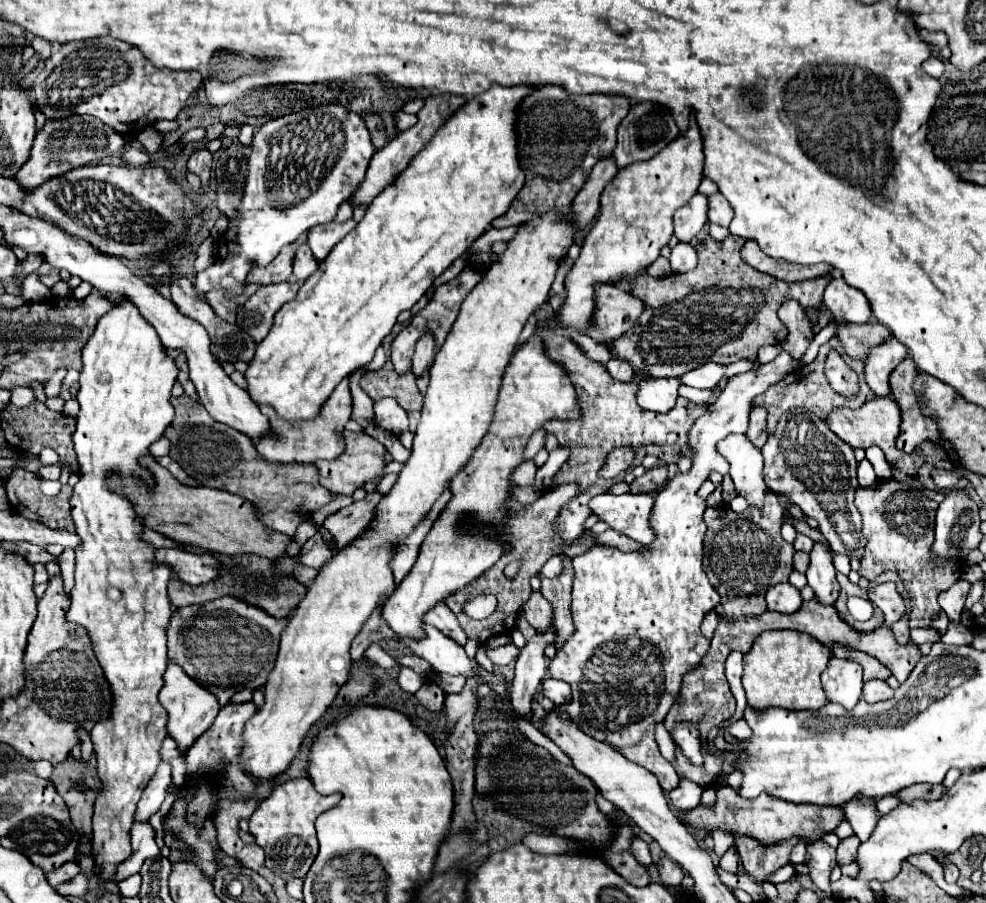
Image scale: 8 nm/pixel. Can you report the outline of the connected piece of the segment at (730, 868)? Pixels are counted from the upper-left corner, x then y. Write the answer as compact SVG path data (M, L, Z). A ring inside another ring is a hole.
M731 847L719 861L719 867L727 873L737 873L737 865L739 865L739 855L735 851L735 847Z

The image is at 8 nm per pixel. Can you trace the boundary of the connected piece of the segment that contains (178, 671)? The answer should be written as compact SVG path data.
M169 661L163 679L165 679L165 685L159 693L159 701L169 713L169 723L167 723L169 735L177 741L181 751L187 751L195 743L195 739L213 725L219 713L219 703L217 703L217 697L207 687L201 687L195 679L185 675L179 663Z

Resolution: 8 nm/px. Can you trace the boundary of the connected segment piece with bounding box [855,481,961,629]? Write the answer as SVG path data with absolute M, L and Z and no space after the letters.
M879 481L877 485L871 487L859 487L855 491L855 505L861 513L863 519L863 537L867 539L867 547L861 559L861 569L859 575L865 577L867 581L873 581L875 577L881 575L881 571L895 571L899 575L899 579L905 583L905 589L909 593L909 599L913 603L911 609L911 619L909 619L909 627L929 627L929 615L939 613L939 603L937 603L937 595L939 591L949 589L959 577L961 577L961 563L951 563L951 567L937 567L931 563L929 559L929 549L933 545L933 527L935 527L935 501L927 499L923 495L923 491L919 489L907 489L907 491L885 491L881 489L885 483L889 481Z

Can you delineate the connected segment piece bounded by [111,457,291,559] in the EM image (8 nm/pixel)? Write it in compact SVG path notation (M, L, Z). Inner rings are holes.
M145 457L145 467L155 475L157 487L153 493L145 491L133 481L125 481L119 485L119 481L113 477L111 487L121 491L123 495L133 501L135 511L139 515L145 515L145 527L159 531L161 535L175 539L183 545L201 547L203 551L217 553L217 555L259 555L267 559L279 559L287 555L291 537L281 535L265 523L261 523L255 507L233 493L225 493L221 489L211 487L187 487L173 479L173 475L161 467L153 457Z

